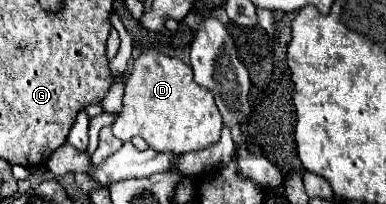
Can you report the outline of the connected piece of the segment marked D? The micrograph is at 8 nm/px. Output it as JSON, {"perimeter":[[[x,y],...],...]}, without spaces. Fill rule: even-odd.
{"perimeter":[[[145,49],[135,59],[133,71],[127,77],[123,107],[111,129],[121,141],[131,141],[139,135],[155,151],[187,153],[217,143],[221,127],[221,113],[215,105],[213,93],[195,83],[191,67],[157,49]]]}

